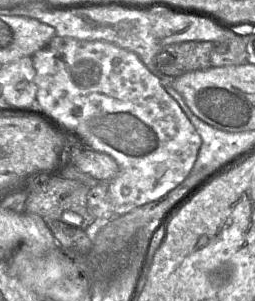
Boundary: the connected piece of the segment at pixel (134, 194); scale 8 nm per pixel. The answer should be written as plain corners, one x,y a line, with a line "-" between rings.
55,36
32,56
32,61
36,71
38,107
76,130
84,138
85,146
106,153
117,162
119,172
108,182
115,216
160,199
189,175
202,144
201,136
178,103
163,88
160,80
135,53
105,41

